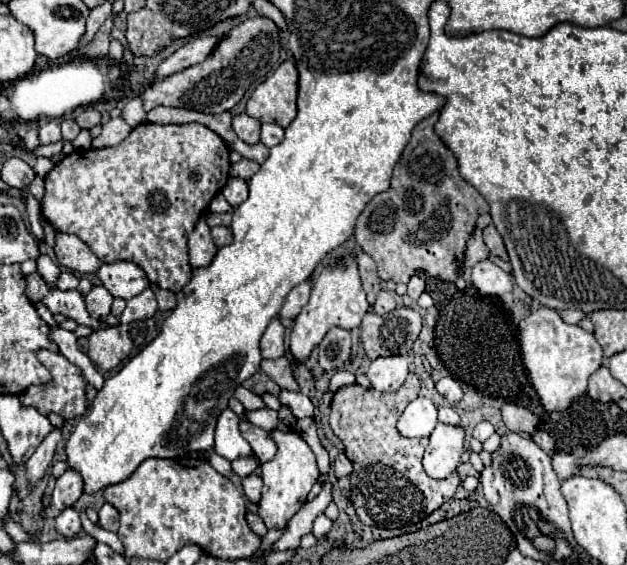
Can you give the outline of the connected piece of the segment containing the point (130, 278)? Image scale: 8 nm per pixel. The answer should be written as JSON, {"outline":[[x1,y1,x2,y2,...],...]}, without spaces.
{"outline":[[133,262,103,264,97,272,97,278,115,298,123,298,123,300,137,296,149,286,145,272]]}

